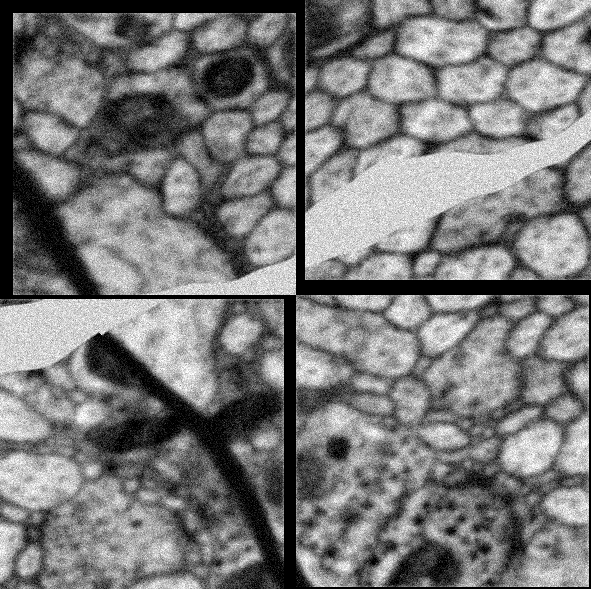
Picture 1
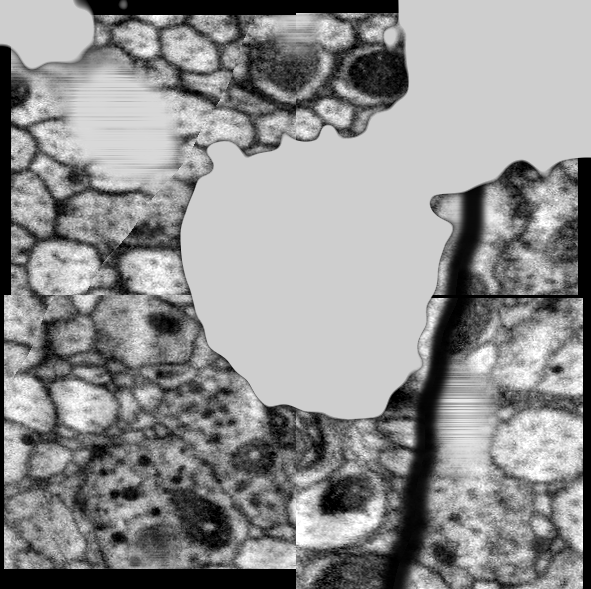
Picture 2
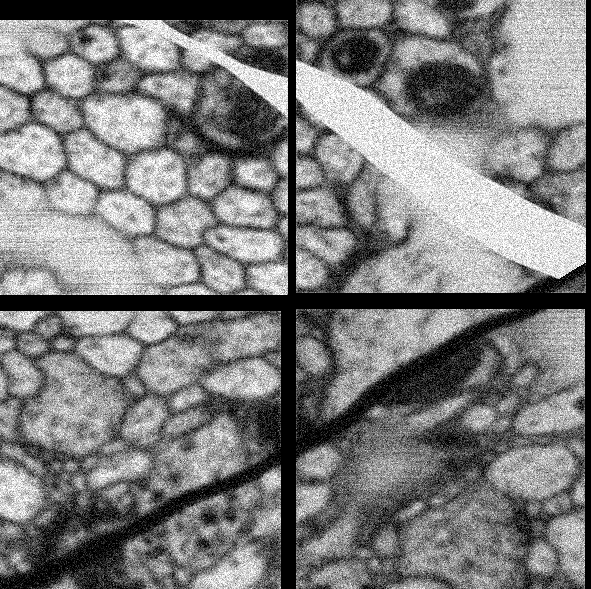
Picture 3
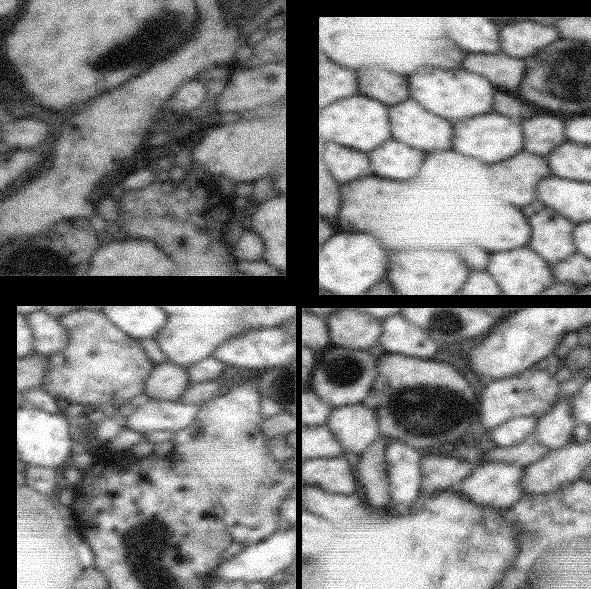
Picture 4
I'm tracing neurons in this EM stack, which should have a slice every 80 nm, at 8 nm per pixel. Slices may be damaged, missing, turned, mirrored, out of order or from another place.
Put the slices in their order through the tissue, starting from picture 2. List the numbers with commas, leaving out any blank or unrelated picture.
2, 1, 3, 4

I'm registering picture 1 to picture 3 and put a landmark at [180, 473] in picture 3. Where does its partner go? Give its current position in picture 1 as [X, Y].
[380, 444]

